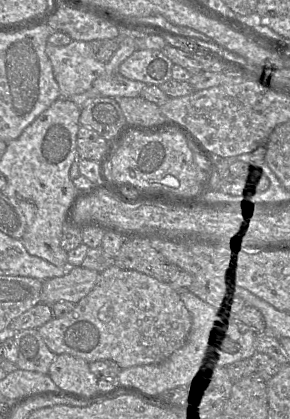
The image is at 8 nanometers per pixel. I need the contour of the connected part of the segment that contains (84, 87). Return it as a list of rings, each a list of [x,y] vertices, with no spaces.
[[[72,40],[66,46],[47,44],[46,55],[62,98],[89,90],[105,69],[105,64],[93,57],[90,42]]]

